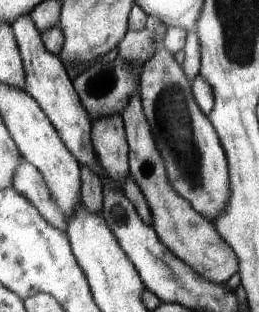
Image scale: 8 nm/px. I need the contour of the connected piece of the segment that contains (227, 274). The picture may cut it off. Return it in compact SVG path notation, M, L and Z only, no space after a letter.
M138 89L130 99L128 107L122 113L126 139L129 145L130 175L152 214L152 227L160 238L162 245L167 247L180 261L187 263L202 279L212 281L216 285L225 285L226 281L239 272L239 261L234 250L220 237L213 222L196 213L190 203L170 187L166 177L165 163L158 155L154 139L150 135L150 125L146 123L142 101Z

